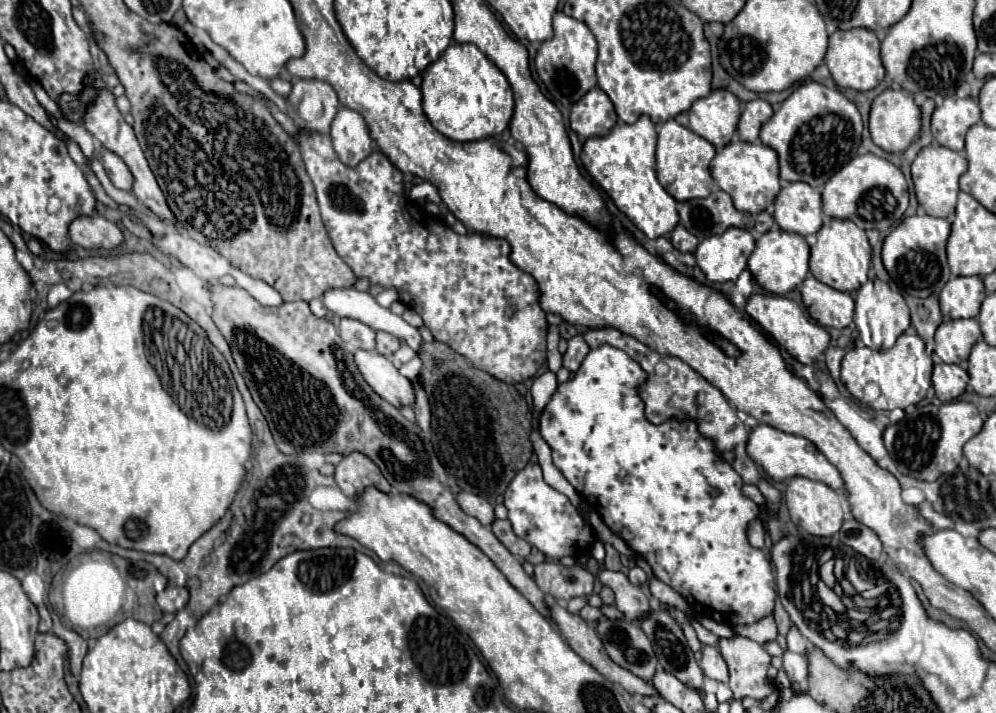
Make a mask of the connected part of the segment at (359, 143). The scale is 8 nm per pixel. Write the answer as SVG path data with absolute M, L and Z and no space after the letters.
M340 107L338 115L334 117L330 137L340 161L350 167L356 167L374 151L374 141L362 115L346 107Z

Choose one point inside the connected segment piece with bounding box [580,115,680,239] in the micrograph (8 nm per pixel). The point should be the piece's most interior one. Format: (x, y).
(622, 163)

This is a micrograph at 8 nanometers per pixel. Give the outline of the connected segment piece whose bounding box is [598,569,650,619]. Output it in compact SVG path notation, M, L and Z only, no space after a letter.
M604 569L598 573L598 581L610 587L616 595L616 607L626 615L626 619L638 619L648 611L648 599L640 587L632 587L628 577L622 571Z

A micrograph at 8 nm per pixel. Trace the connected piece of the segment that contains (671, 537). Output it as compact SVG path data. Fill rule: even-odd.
M612 345L592 349L580 369L564 385L558 385L552 401L544 407L540 435L552 449L554 465L580 497L600 513L618 537L644 555L660 581L678 591L702 617L726 625L752 625L774 611L776 599L770 561L746 537L748 523L758 517L758 505L742 495L740 475L718 459L712 441L696 431L696 423L670 419L668 423L652 425L646 421L644 403L636 391L644 379L642 367L624 351ZM710 489L718 489L720 495L710 497Z

